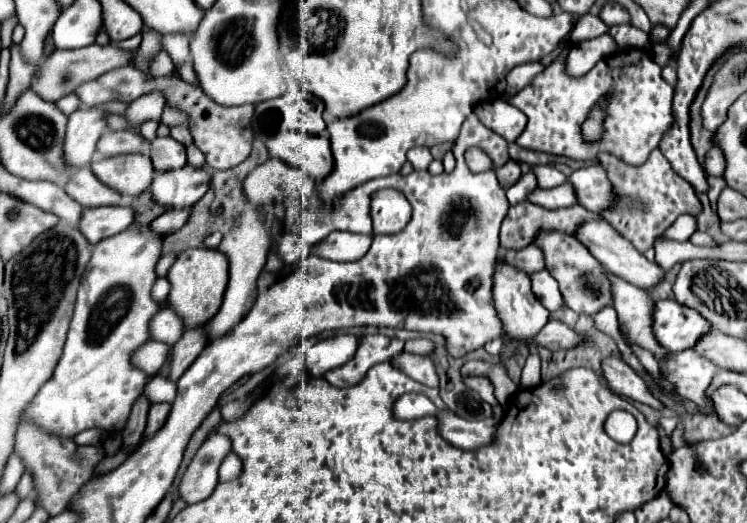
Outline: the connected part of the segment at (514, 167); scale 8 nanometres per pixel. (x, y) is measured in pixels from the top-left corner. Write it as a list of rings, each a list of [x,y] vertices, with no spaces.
[[[508,160],[500,170],[496,170],[496,174],[498,174],[500,186],[502,186],[502,188],[510,188],[510,186],[520,178],[520,174],[522,174],[522,170],[520,170],[520,162],[516,162],[516,160]]]

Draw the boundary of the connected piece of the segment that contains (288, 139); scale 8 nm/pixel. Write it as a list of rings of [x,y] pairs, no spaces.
[[[288,130],[268,138],[266,146],[270,156],[296,166],[296,170],[302,170],[306,176],[310,176],[314,180],[314,189],[322,178],[332,172],[334,160],[326,134],[314,136],[302,130]]]

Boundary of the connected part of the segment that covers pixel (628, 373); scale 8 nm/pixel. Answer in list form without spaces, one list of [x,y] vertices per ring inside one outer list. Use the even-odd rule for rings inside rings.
[[[610,356],[602,360],[602,374],[612,392],[618,396],[648,404],[652,408],[664,408],[660,400],[650,392],[646,382],[618,356]]]

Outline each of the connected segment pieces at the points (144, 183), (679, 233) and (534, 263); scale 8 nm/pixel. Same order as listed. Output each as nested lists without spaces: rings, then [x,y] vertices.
[[[142,154],[112,156],[100,162],[92,162],[90,168],[102,184],[122,196],[138,196],[148,190],[154,180],[152,162],[148,156]]]
[[[684,214],[664,232],[664,236],[676,242],[686,242],[694,232],[696,232],[696,218],[690,214]]]
[[[534,244],[528,246],[528,248],[524,248],[524,250],[518,250],[518,252],[508,250],[502,258],[504,258],[508,264],[516,266],[518,270],[524,270],[526,274],[534,274],[534,272],[538,272],[538,270],[544,268],[544,254],[542,254],[542,250],[540,250],[538,246],[534,246]]]

